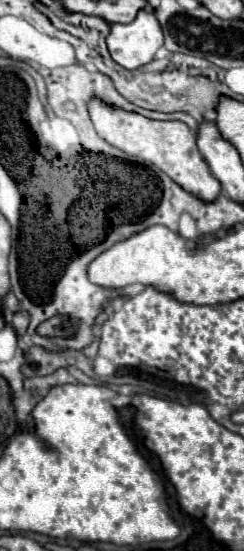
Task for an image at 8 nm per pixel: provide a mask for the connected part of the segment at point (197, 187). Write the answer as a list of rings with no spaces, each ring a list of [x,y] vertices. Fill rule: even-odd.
[[[92,97],[88,103],[90,119],[96,127],[96,133],[106,139],[110,145],[128,151],[128,157],[132,157],[129,163],[136,163],[148,167],[153,171],[162,169],[168,173],[178,185],[188,189],[190,193],[198,195],[204,201],[212,201],[220,195],[222,187],[220,181],[208,171],[208,163],[204,163],[204,157],[198,151],[196,135],[194,131],[182,123],[182,121],[154,121],[144,115],[138,115],[134,111],[126,111],[118,105],[108,105],[100,97]]]

